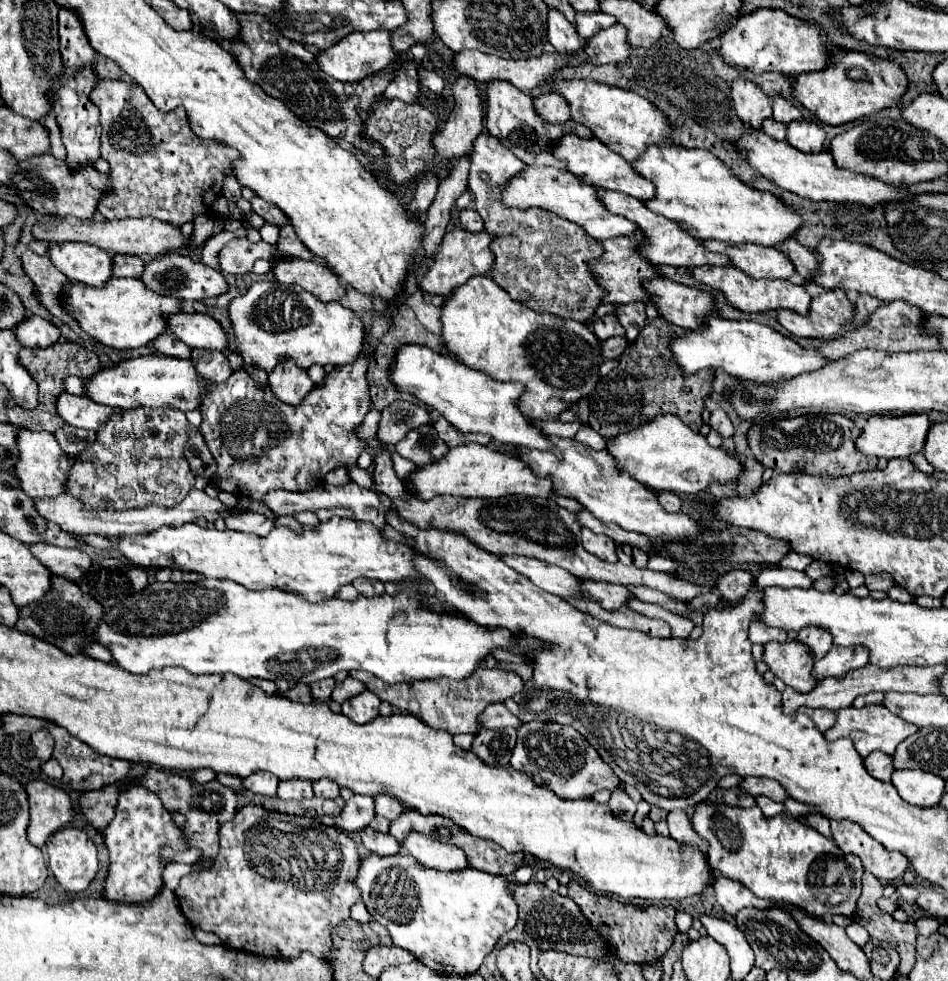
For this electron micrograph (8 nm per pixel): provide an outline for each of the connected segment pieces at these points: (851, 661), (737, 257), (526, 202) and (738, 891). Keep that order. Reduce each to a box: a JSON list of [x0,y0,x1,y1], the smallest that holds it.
[[815,646,869,678],[725,246,795,280],[503,166,637,238],[715,876,783,916]]

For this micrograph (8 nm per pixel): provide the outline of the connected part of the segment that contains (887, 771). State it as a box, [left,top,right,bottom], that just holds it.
[863,752,893,782]

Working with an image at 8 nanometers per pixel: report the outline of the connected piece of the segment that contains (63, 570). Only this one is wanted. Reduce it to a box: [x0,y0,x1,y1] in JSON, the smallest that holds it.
[35,544,91,582]

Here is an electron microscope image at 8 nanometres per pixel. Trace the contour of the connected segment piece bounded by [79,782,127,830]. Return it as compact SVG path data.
M117 782L111 786L105 786L101 790L93 790L93 792L85 792L79 798L79 806L87 818L89 824L93 824L97 830L103 830L113 814L115 814L115 804L117 804L117 794L119 790L125 786L127 782Z

